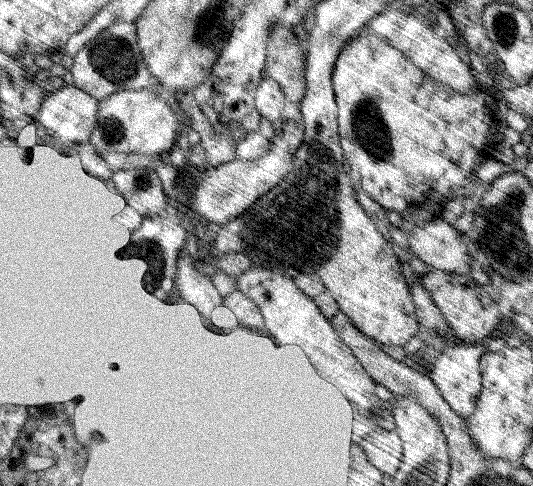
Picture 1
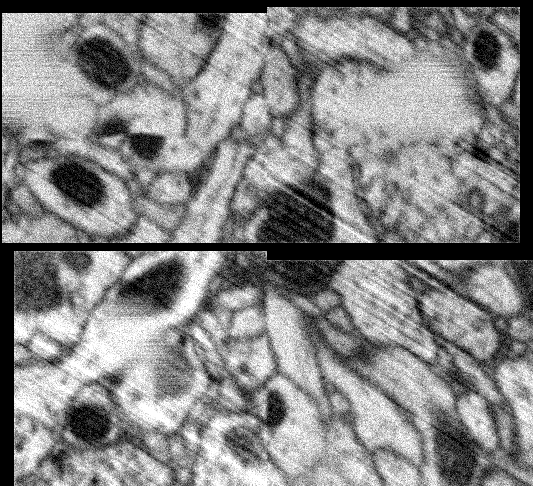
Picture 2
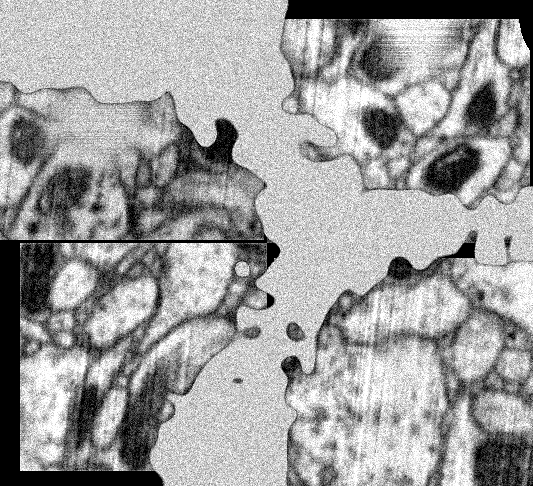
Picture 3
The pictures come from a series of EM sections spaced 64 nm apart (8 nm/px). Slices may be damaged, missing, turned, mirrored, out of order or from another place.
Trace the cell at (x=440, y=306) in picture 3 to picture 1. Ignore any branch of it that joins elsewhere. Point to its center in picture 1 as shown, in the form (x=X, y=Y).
(x=429, y=54)

